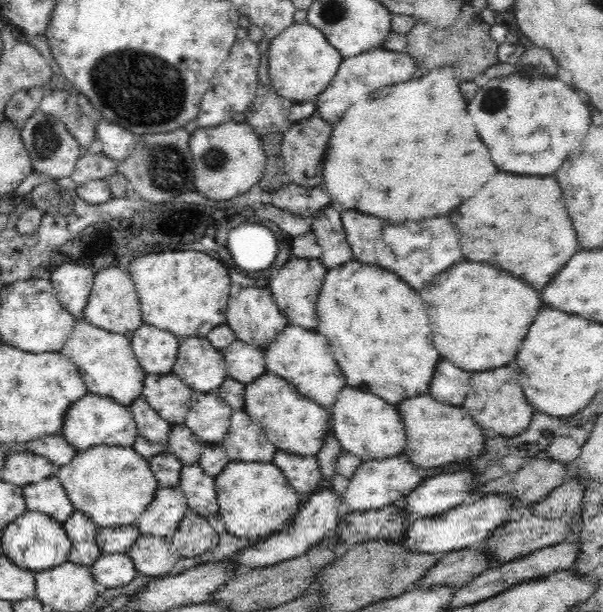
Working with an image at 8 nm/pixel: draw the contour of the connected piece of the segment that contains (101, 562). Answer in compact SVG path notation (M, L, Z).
M127 552L102 553L89 567L95 582L103 584L107 590L129 584L137 574L134 562Z

